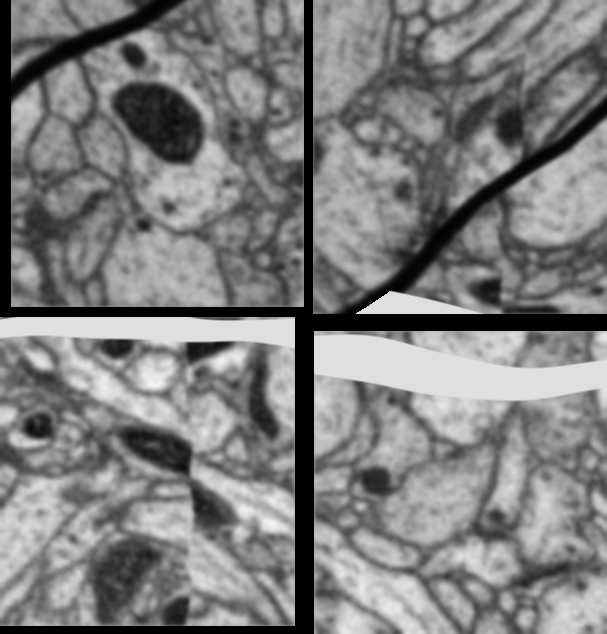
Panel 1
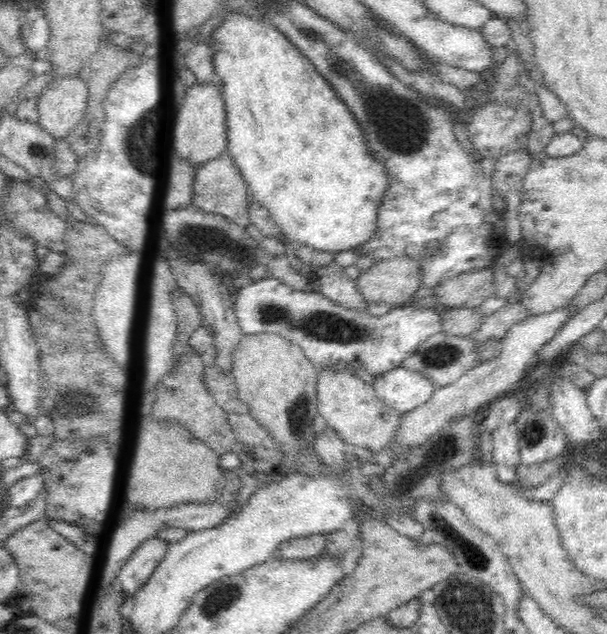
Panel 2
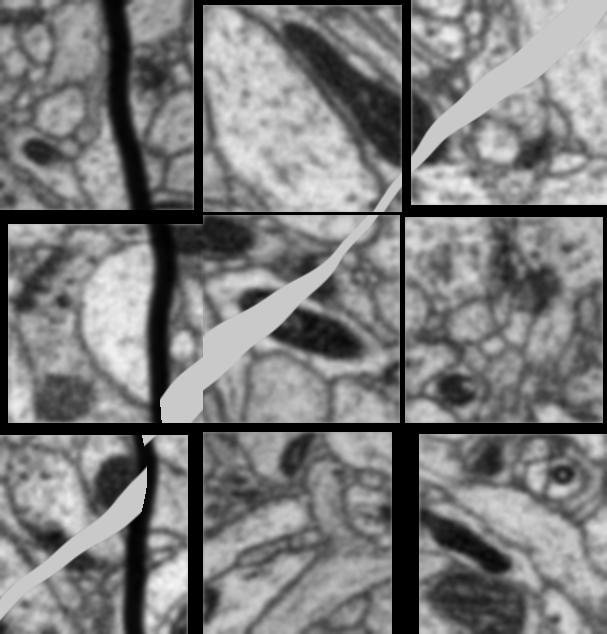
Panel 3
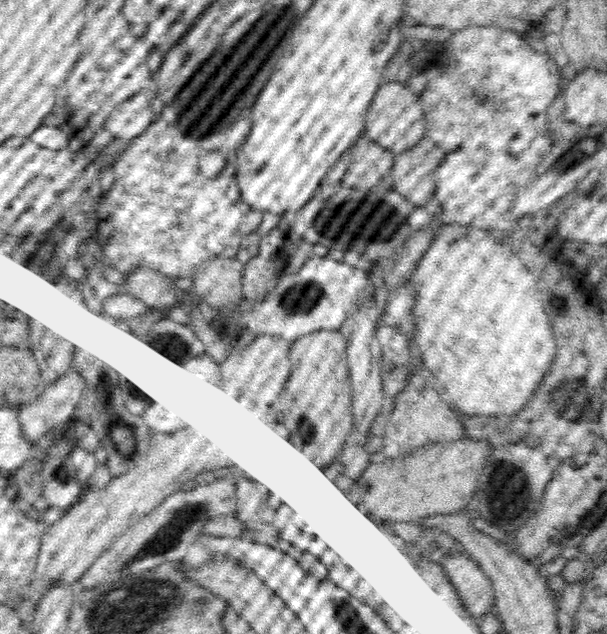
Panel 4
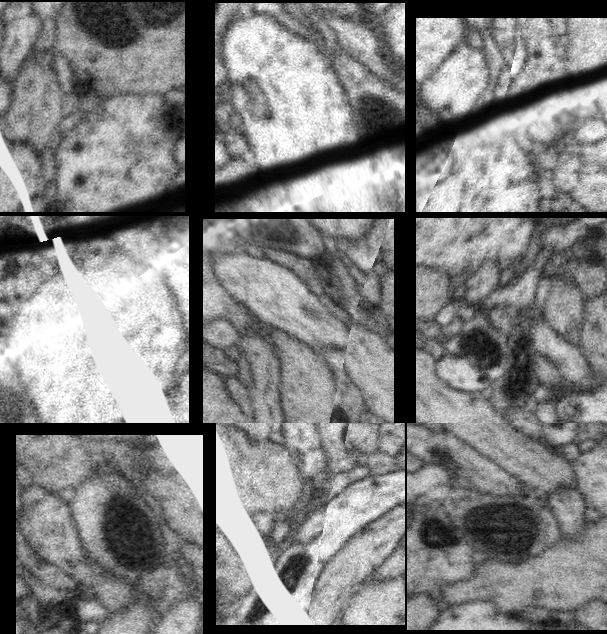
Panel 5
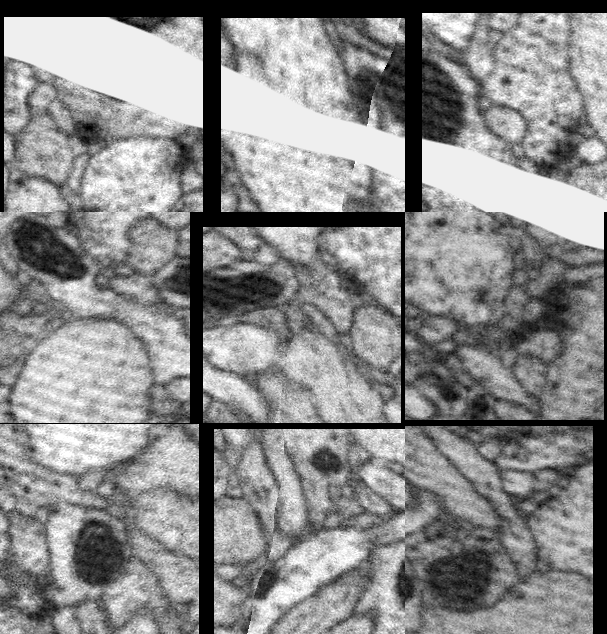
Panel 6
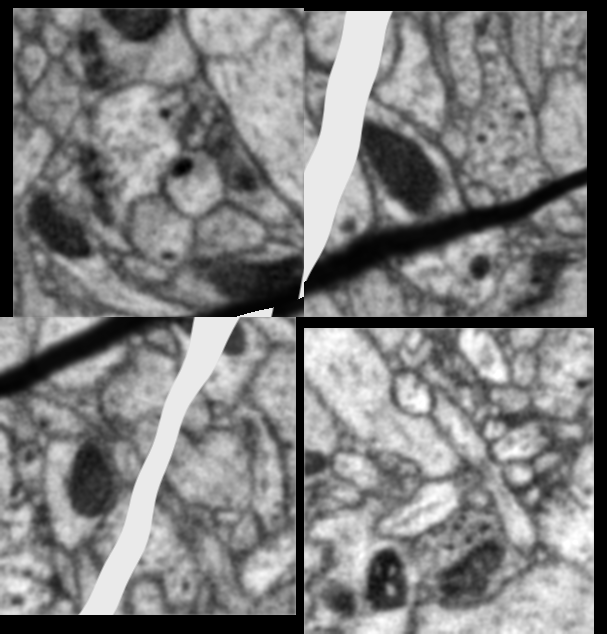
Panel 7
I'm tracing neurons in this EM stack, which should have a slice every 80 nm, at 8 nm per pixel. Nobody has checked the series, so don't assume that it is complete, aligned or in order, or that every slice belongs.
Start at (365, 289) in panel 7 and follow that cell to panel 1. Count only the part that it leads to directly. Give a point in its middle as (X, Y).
(484, 237)

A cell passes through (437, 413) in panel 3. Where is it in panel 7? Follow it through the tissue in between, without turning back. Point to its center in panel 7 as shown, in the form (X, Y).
(411, 392)

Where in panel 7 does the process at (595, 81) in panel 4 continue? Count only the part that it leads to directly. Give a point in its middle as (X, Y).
(23, 155)

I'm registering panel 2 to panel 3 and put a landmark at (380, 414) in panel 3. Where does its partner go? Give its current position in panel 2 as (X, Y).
(356, 393)

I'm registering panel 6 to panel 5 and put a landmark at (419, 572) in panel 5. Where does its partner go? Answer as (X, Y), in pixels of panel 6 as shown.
(400, 628)

